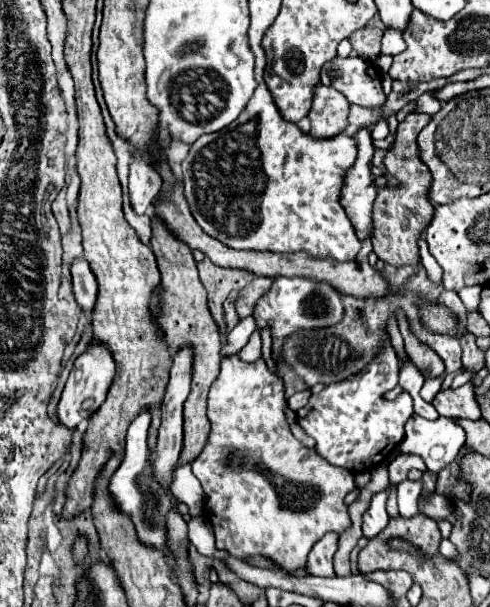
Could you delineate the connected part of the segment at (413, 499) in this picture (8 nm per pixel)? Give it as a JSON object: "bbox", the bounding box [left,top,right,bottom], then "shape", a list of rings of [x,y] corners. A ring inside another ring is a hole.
{"bbox":[397,479,423,517],"shape":[[[405,479],[397,485],[397,505],[399,505],[399,513],[403,517],[413,517],[419,513],[419,493],[423,489],[421,481],[409,481]]]}

